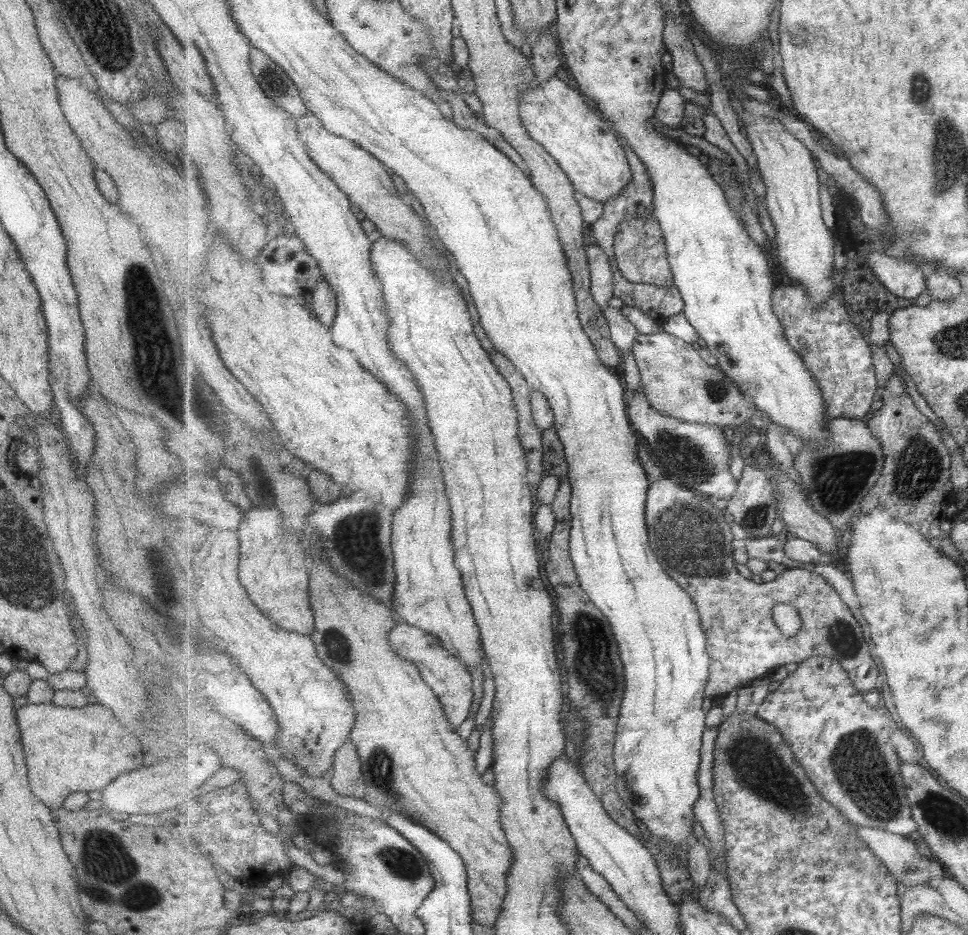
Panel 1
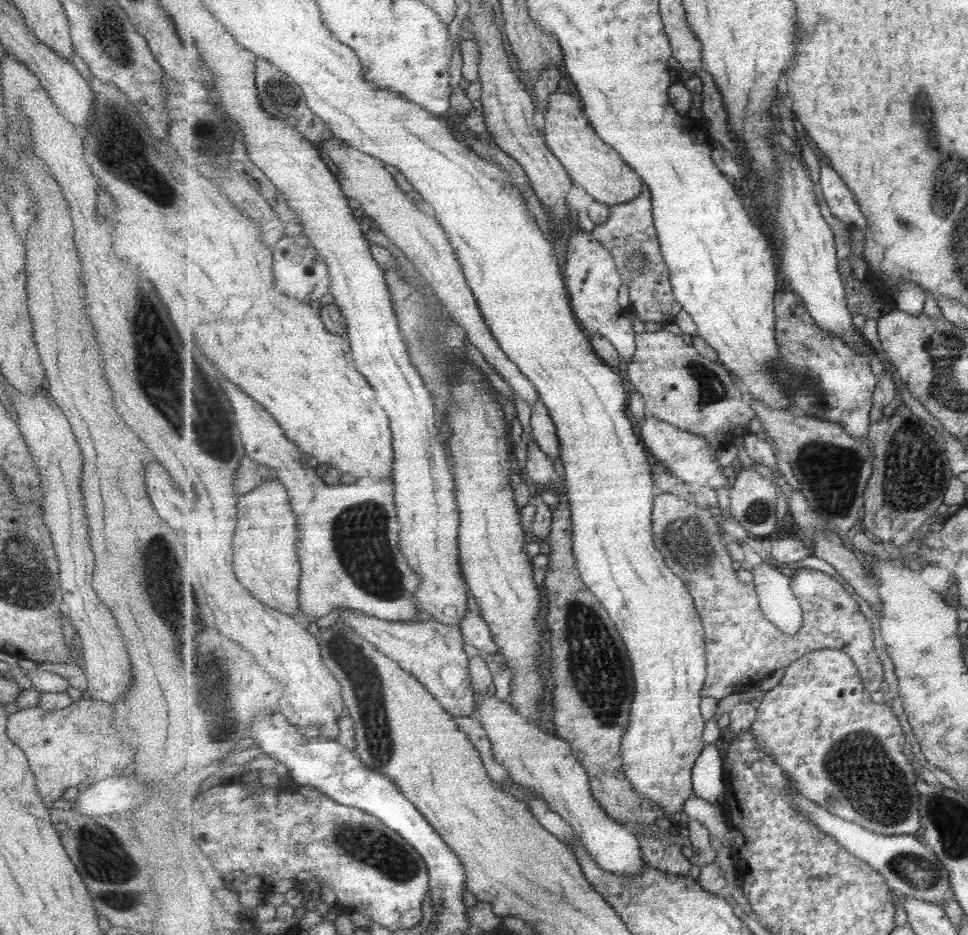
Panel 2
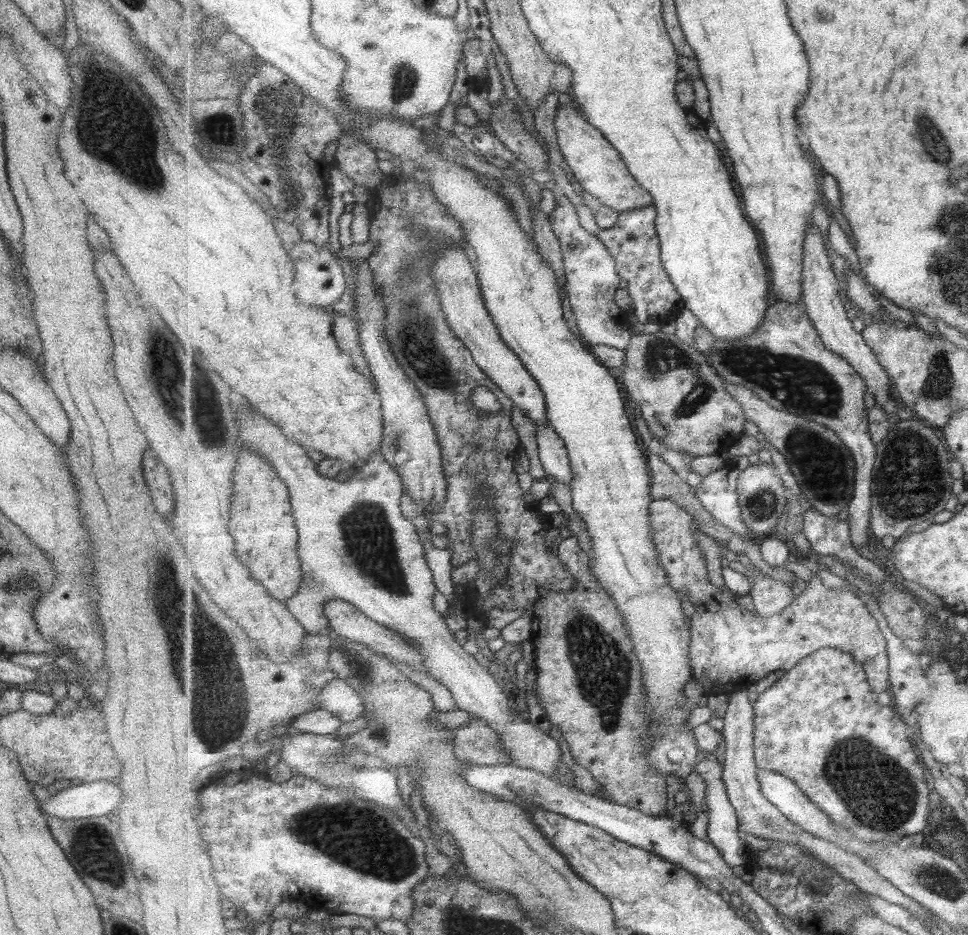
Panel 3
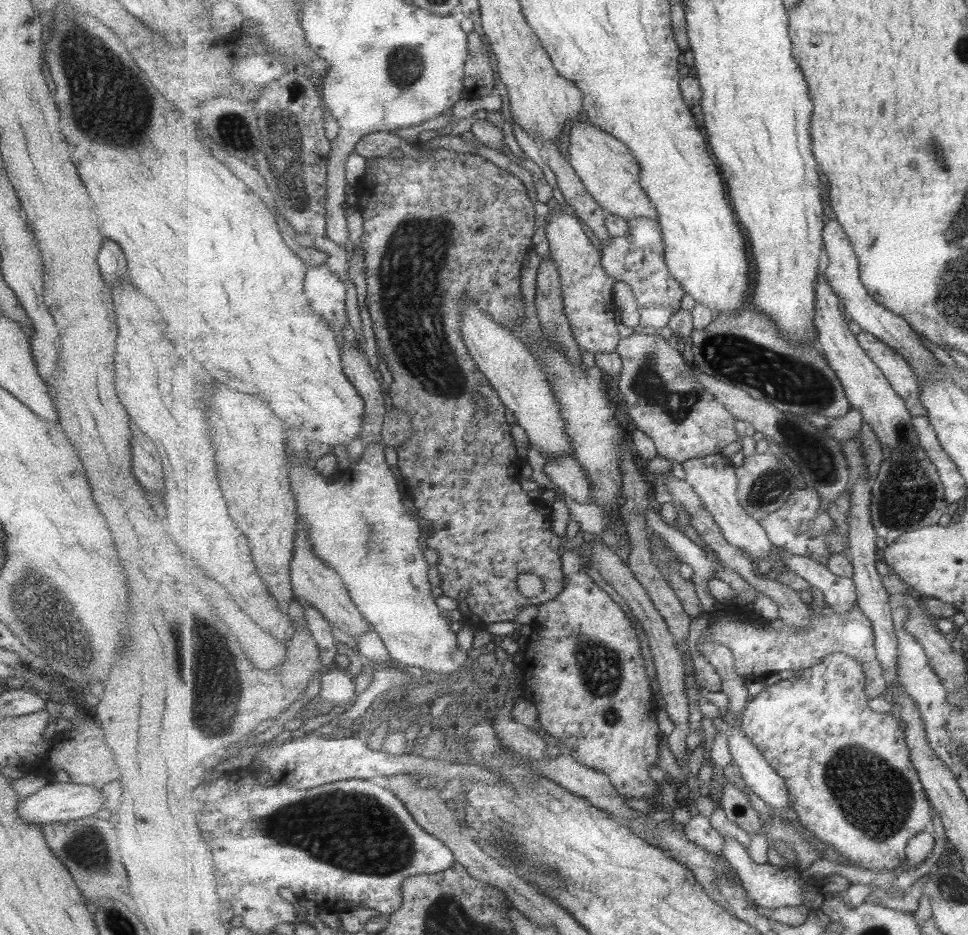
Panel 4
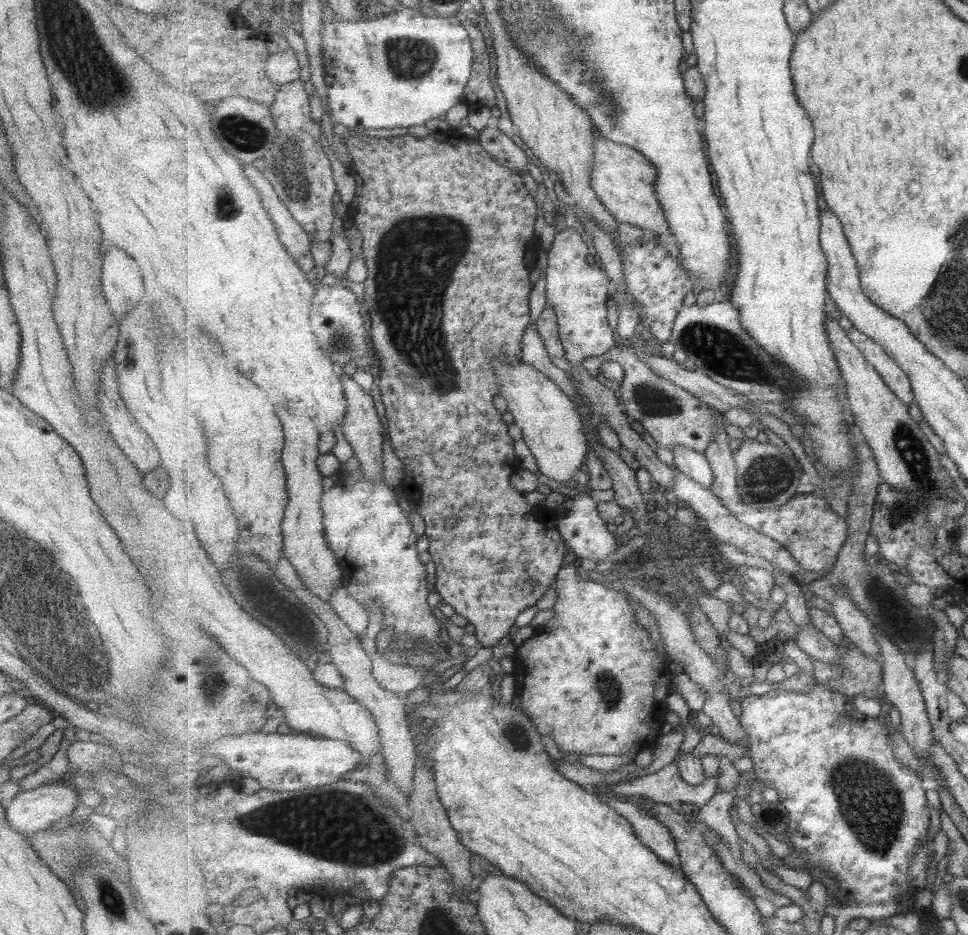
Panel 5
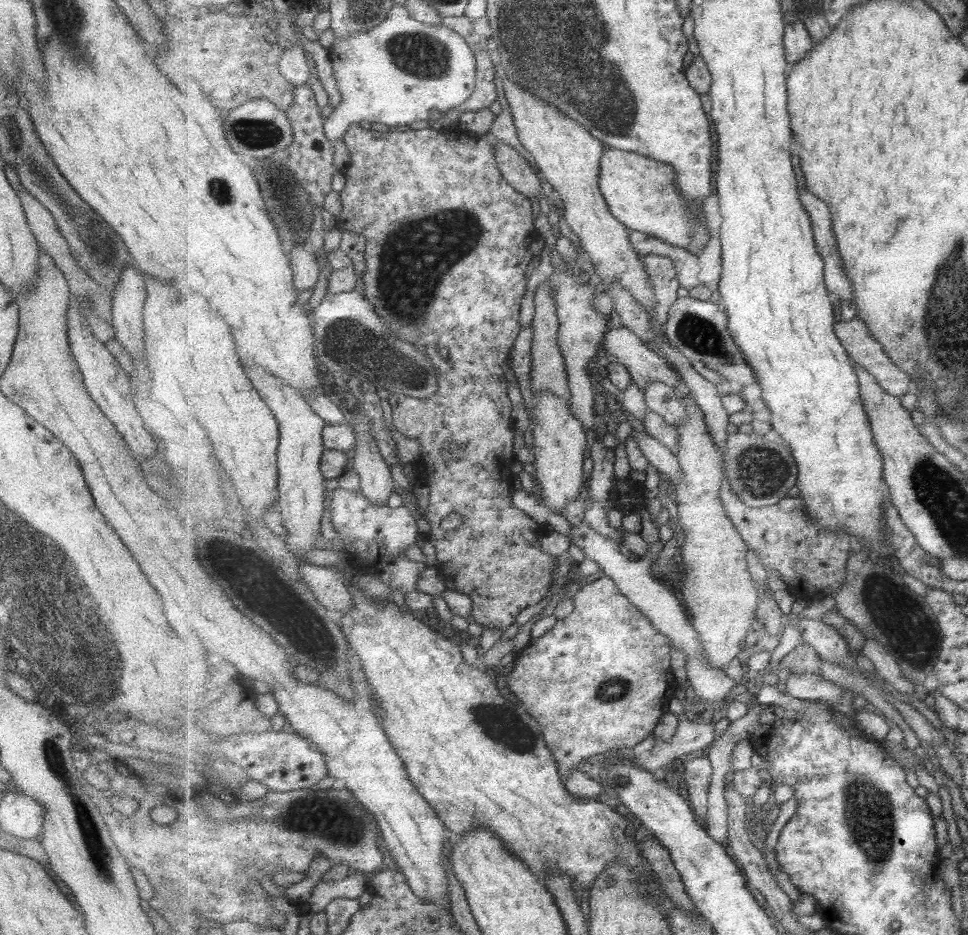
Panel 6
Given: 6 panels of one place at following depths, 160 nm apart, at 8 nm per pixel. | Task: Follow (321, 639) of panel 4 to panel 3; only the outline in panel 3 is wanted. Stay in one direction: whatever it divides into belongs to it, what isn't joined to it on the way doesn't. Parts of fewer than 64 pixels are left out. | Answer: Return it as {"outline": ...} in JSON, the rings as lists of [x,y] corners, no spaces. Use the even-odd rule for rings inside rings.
{"outline":[[[251,416],[243,420],[241,428],[242,445],[253,449],[269,459],[280,477],[290,487],[291,504],[294,510],[296,525],[299,529],[299,550],[302,559],[304,580],[300,591],[286,600],[287,608],[299,619],[305,630],[312,635],[329,634],[330,620],[325,614],[327,599],[343,599],[359,607],[371,620],[398,631],[403,638],[410,640],[414,646],[420,648],[428,672],[440,680],[451,690],[459,709],[469,714],[475,714],[485,719],[491,728],[494,728],[501,737],[506,749],[512,758],[511,764],[533,769],[552,778],[562,785],[574,785],[575,781],[567,783],[567,775],[557,775],[557,768],[565,766],[561,762],[561,746],[555,738],[537,729],[525,717],[519,715],[509,707],[509,698],[503,692],[503,686],[495,680],[488,668],[483,668],[475,655],[467,652],[453,635],[443,613],[437,613],[433,606],[433,598],[437,594],[437,586],[433,580],[433,572],[425,560],[425,548],[421,543],[421,535],[411,520],[405,518],[401,501],[404,495],[402,475],[387,462],[382,451],[372,454],[370,462],[362,464],[348,481],[337,481],[319,474],[317,463],[305,452],[305,448],[295,440],[287,440],[284,430],[271,424],[267,418]]]}

